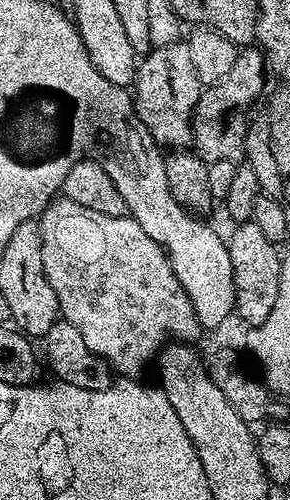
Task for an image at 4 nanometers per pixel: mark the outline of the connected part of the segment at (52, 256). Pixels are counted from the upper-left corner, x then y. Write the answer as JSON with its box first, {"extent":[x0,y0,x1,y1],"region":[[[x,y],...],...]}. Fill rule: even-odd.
{"extent":[38,197,202,376],"region":[[[57,197],[40,212],[38,222],[42,233],[42,265],[46,269],[46,281],[50,281],[54,297],[58,297],[63,322],[74,325],[82,333],[82,341],[105,359],[117,376],[139,376],[139,371],[159,356],[169,340],[196,341],[192,339],[202,334],[194,305],[186,289],[182,289],[167,251],[146,234],[136,219],[106,217],[94,213],[94,209]]]}

